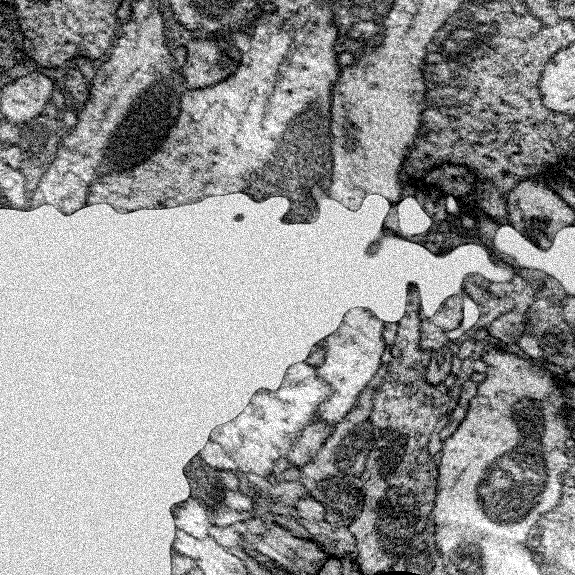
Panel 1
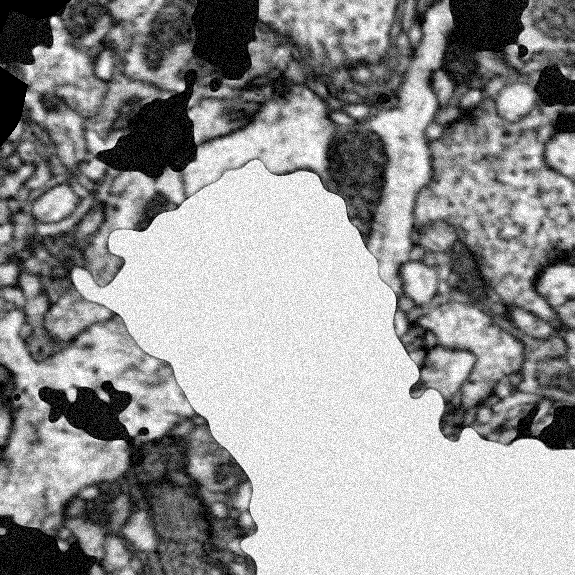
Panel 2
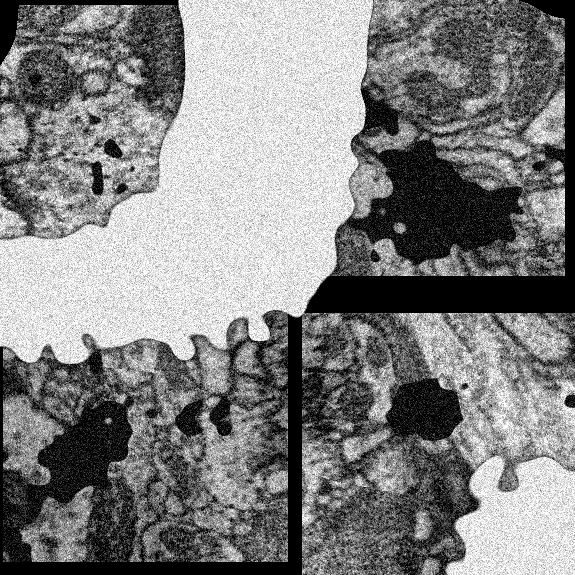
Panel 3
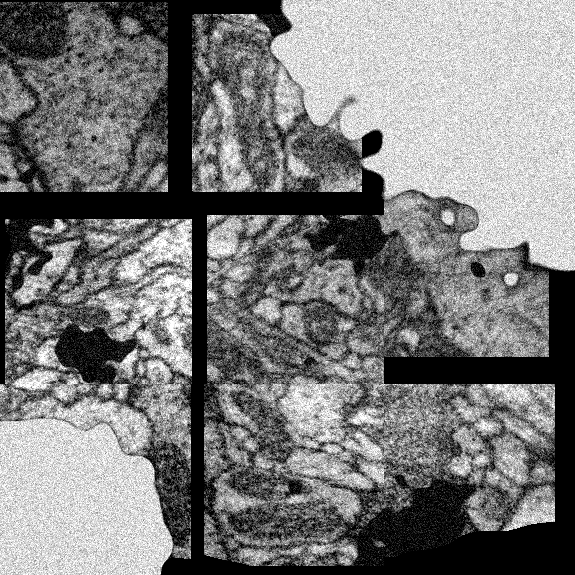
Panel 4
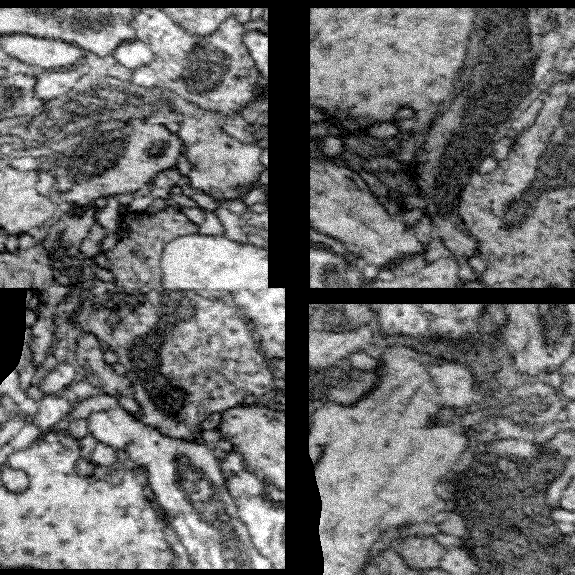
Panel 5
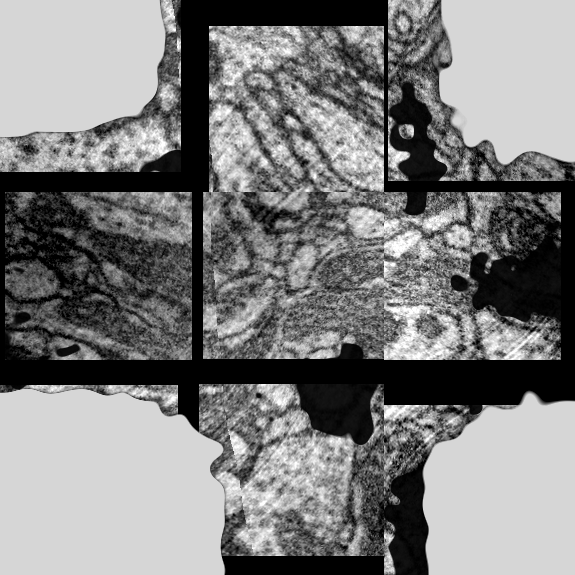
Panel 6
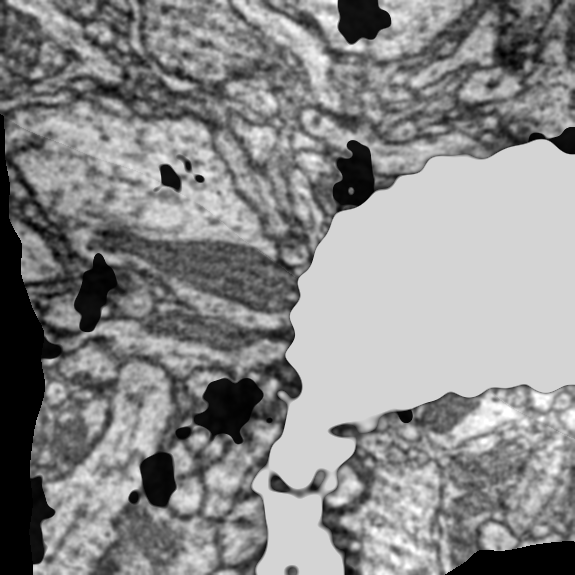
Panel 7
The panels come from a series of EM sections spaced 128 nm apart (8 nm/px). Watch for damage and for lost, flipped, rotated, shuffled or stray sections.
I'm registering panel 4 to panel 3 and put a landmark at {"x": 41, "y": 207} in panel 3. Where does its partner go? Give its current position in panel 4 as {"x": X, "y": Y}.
{"x": 55, "y": 163}

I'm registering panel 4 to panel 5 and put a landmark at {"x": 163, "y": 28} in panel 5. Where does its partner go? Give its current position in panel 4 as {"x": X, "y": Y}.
{"x": 177, "y": 226}

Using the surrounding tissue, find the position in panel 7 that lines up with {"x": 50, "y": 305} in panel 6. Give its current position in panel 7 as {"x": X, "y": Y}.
{"x": 110, "y": 323}

